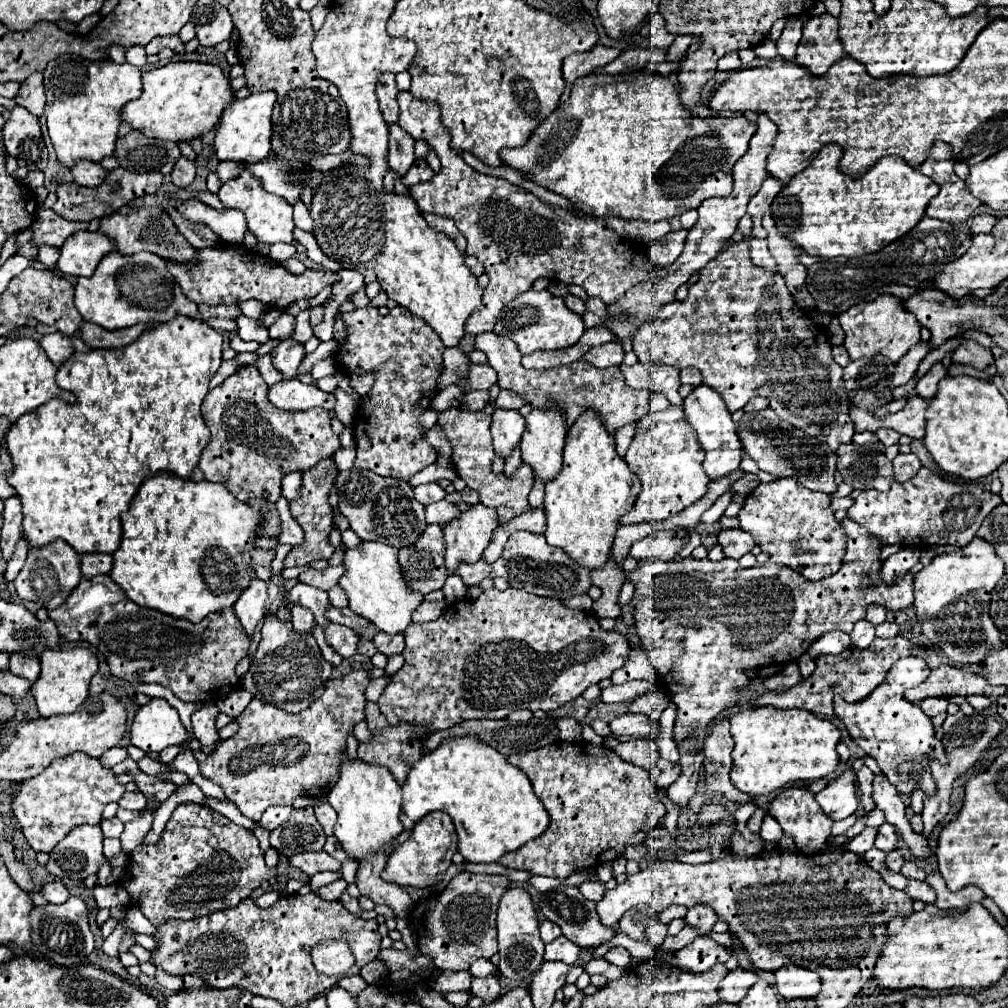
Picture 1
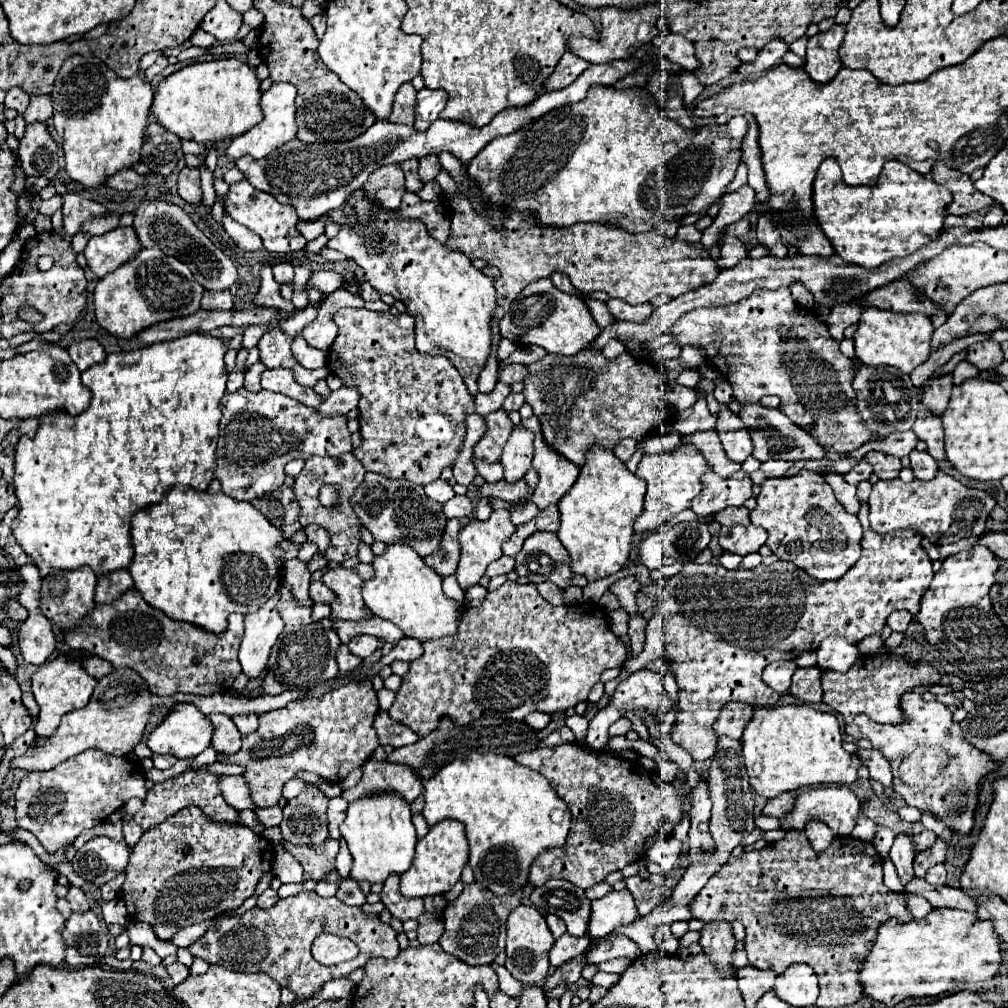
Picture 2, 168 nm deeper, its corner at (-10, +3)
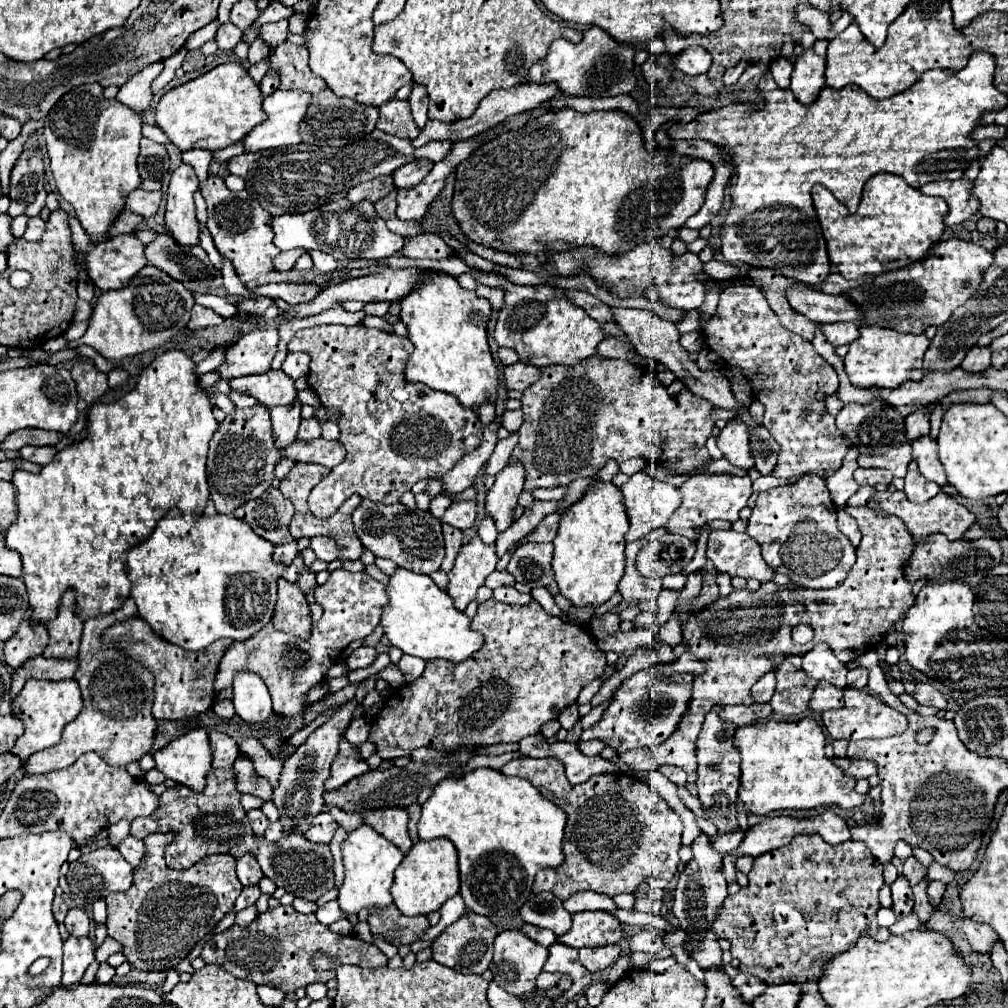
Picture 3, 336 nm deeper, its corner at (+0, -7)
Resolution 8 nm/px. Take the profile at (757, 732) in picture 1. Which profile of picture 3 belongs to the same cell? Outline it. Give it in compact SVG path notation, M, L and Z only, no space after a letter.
M814 718L796 722L758 722L738 728L734 744L742 756L742 776L738 796L744 808L758 816L774 810L812 810L818 806L856 808L866 796L856 794L856 778L846 776L824 754L824 732Z

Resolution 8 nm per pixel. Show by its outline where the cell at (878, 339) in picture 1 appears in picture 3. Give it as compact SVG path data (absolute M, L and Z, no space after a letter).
M862 326L860 338L850 344L850 352L844 356L846 374L858 388L896 388L906 380L920 380L924 376L922 358L928 346L926 334L902 334L880 326Z

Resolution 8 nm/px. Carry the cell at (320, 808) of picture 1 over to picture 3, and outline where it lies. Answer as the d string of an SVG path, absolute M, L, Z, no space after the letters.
M320 812L320 814L312 820L312 824L310 824L310 828L308 828L308 832L306 832L304 836L306 836L310 842L330 844L336 828L338 828L336 820L334 820L328 812Z

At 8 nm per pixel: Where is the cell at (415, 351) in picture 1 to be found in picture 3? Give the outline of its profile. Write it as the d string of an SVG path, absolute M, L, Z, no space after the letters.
M320 324L312 328L298 330L288 344L290 352L310 354L308 386L318 394L320 402L338 412L338 442L346 448L346 458L342 464L332 468L332 472L312 490L308 506L314 516L330 516L336 508L352 494L360 498L396 504L400 496L408 492L418 480L428 476L442 476L448 472L466 452L472 452L480 446L484 426L470 408L460 408L454 396L446 392L436 392L420 382L408 382L404 376L408 354L414 352L414 344L408 338L388 334L376 328L366 328L364 324L340 326L340 324Z

